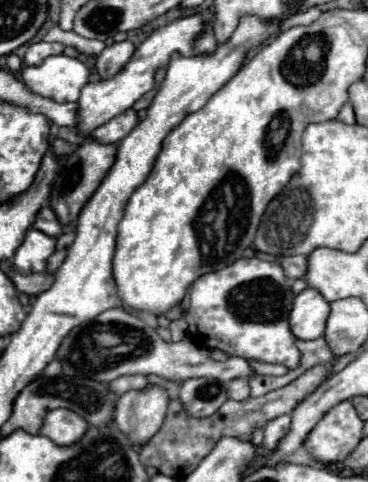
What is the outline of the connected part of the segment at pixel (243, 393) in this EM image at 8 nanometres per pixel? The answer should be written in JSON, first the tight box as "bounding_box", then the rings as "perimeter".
{"bounding_box":[230,378,250,402],"perimeter":[[[236,378],[230,382],[230,398],[238,402],[244,402],[250,398],[250,386],[246,378]]]}

